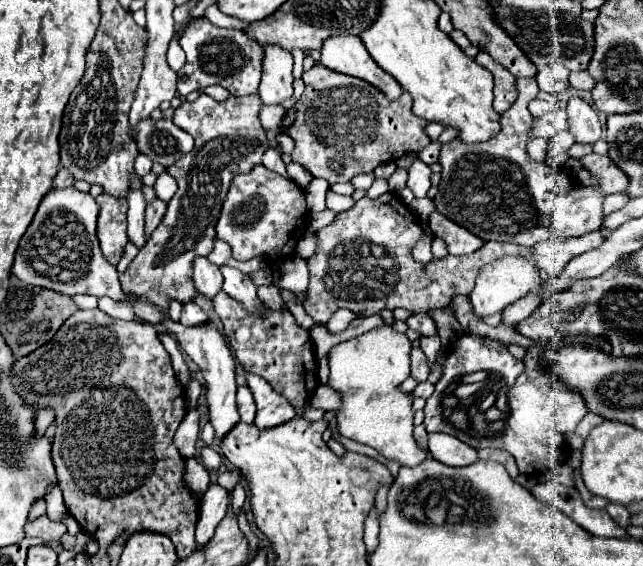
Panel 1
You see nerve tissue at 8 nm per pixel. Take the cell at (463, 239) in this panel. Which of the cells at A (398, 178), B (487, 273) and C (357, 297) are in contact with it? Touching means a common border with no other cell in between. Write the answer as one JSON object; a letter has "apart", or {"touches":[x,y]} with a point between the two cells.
{"A":"apart","B":"apart","C":{"touches":[468,253]}}

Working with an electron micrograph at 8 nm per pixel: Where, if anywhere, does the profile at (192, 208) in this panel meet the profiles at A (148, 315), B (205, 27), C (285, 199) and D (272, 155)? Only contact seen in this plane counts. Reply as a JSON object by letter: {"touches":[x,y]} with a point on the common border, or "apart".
{"A":{"touches":[160,308]},"B":{"touches":[244,95]},"C":{"touches":[227,194]},"D":{"touches":[262,154]}}

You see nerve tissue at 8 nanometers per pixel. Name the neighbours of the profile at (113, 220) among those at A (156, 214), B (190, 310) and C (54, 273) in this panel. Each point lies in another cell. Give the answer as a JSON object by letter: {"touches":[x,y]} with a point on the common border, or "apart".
{"A":"apart","B":"apart","C":{"touches":[97,236]}}

